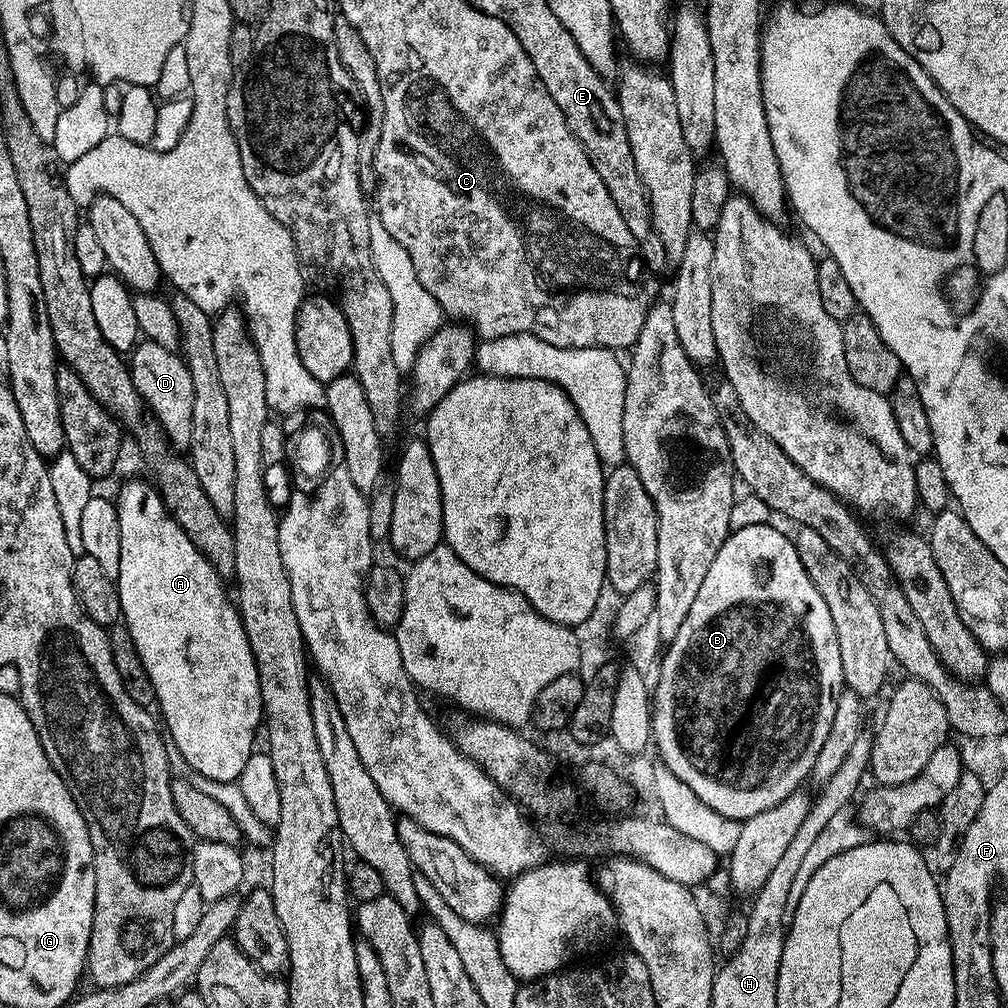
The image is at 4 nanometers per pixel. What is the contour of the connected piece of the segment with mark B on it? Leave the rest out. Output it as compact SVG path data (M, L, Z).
M771 523L746 526L745 529L738 529L728 535L714 562L710 562L710 571L690 606L690 614L686 614L686 622L682 622L682 630L678 630L678 634L663 649L661 677L651 697L652 740L654 748L656 744L660 751L659 759L662 764L690 786L706 806L712 807L726 818L741 822L754 818L754 814L762 814L762 810L778 806L778 802L799 789L796 787L804 779L807 781L811 777L814 758L818 758L818 750L822 750L822 742L826 742L826 734L830 734L830 722L834 722L836 698L846 688L834 618L830 618L830 610L826 607L822 594L818 594L818 586L810 582L810 574L806 574L802 558L798 558L795 543L772 527Z

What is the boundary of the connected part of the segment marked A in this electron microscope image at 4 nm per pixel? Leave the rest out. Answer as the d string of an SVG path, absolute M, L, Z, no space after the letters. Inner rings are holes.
M147 479L128 480L120 488L120 497L115 497L114 503L118 510L118 522L122 534L122 550L120 551L120 569L116 585L120 591L122 610L120 611L122 622L130 630L130 638L134 638L134 646L138 646L138 654L142 658L142 666L146 666L146 674L150 674L150 682L154 682L156 691L156 704L160 708L159 715L162 717L163 727L168 727L167 735L172 735L171 743L175 751L182 754L184 764L192 767L200 776L205 776L212 784L230 784L236 782L242 774L243 766L254 751L252 743L256 740L256 731L259 733L262 728L262 717L264 707L262 706L262 694L258 682L258 670L254 662L254 654L250 650L250 642L246 638L244 621L240 619L240 613L233 601L224 593L225 581L214 570L212 563L199 552L186 538L186 530L178 526L178 522L168 515L168 508L164 500L156 491L155 487Z

